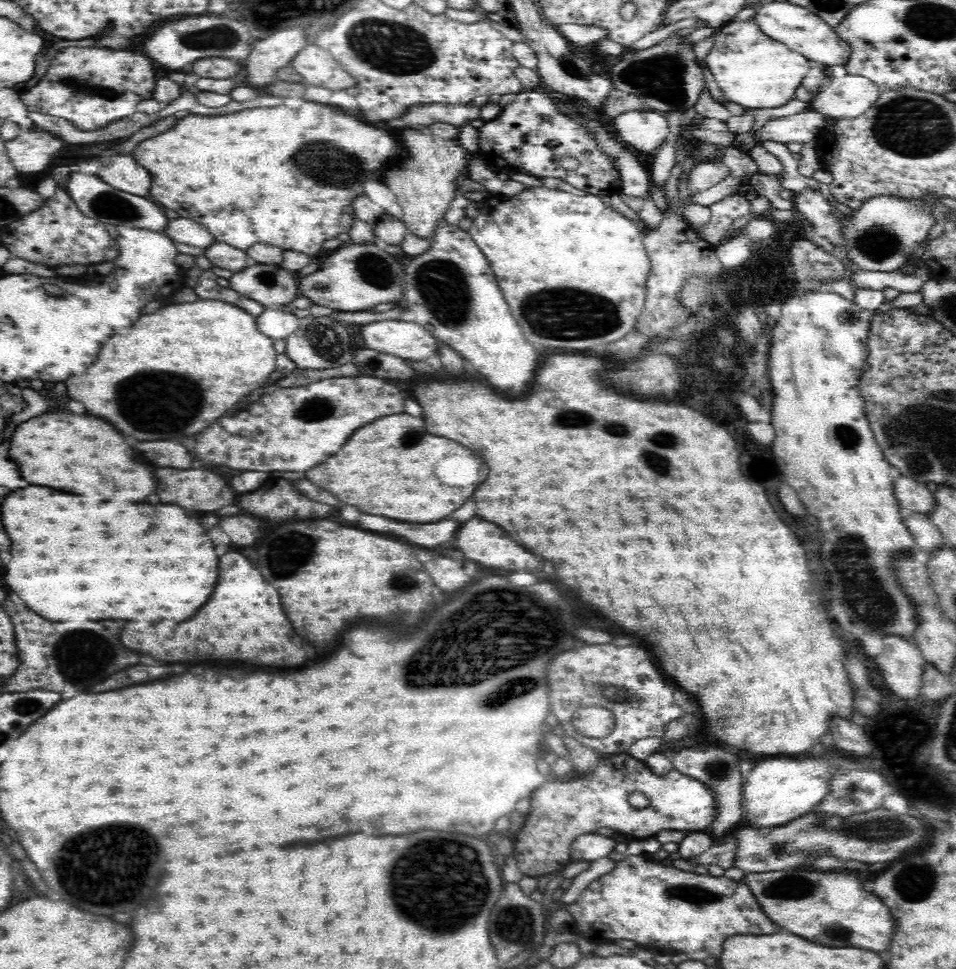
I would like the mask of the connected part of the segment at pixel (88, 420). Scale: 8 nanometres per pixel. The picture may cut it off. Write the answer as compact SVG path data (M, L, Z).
M72 412L42 414L20 424L10 444L10 458L18 464L26 482L72 494L96 494L106 502L142 502L156 490L156 478L134 460L132 452L108 422Z

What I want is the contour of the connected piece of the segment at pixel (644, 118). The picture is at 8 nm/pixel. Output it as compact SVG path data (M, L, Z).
M654 110L628 111L614 118L614 126L623 143L644 155L655 155L670 134L664 114Z

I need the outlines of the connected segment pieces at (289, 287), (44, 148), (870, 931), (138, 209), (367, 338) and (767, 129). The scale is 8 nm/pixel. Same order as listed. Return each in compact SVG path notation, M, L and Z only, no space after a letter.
M256 262L234 272L229 278L229 286L266 308L280 308L291 305L300 293L293 273L275 264Z
M22 129L16 138L5 141L6 151L11 163L22 172L40 172L48 166L50 158L64 146L61 138L55 134L46 134L45 130Z
M796 867L746 873L740 881L750 888L764 914L780 930L788 930L816 944L884 952L896 932L888 908L875 894L862 888L860 875L854 872L812 872Z
M74 172L68 182L68 194L70 198L78 205L80 212L88 218L93 218L101 224L113 224L114 226L138 227L142 229L163 232L169 219L164 214L162 206L156 206L157 203L146 199L146 197L136 196L127 192L122 192L106 182L102 182L94 174L82 174Z
M383 320L360 326L365 346L404 360L426 360L440 348L440 341L415 322Z
M809 108L798 114L769 120L762 128L754 132L754 140L756 145L760 146L762 141L810 142L828 120L822 113Z

